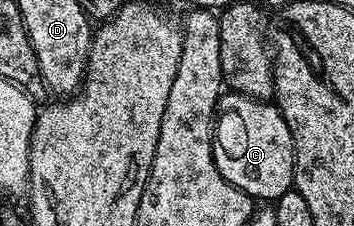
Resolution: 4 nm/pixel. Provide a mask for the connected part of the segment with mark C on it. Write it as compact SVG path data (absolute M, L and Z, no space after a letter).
M224 92L217 106L211 150L223 178L253 199L274 203L294 186L293 135L289 123L285 123L283 112L271 101L255 101L239 93Z

